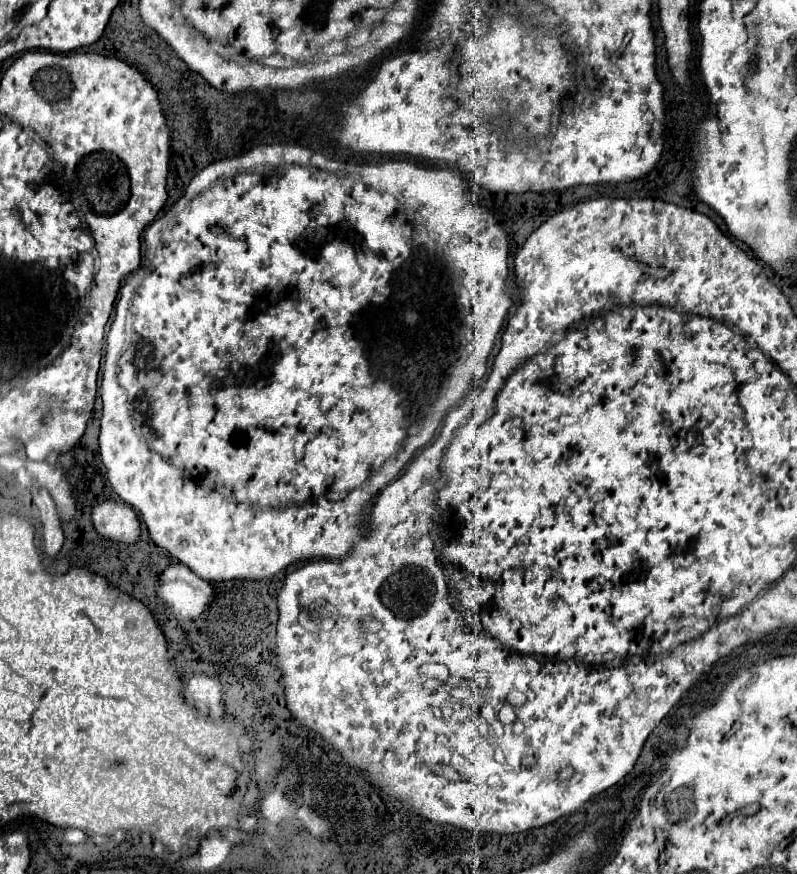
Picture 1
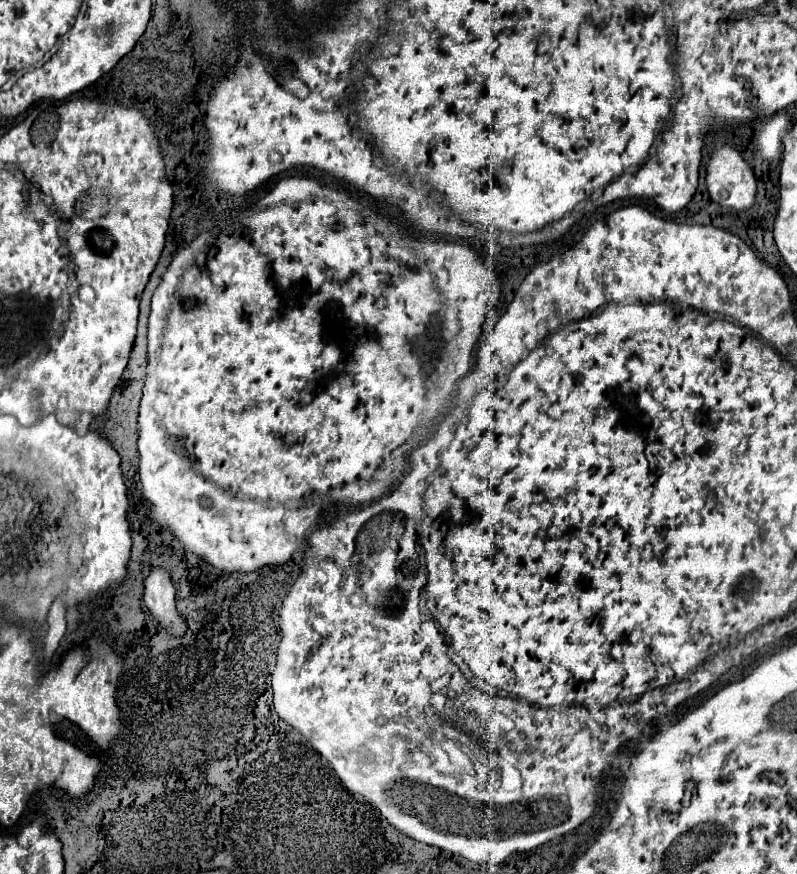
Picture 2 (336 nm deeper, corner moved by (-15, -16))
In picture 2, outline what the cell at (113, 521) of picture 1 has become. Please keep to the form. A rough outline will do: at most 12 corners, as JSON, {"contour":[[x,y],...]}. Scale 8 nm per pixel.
{"contour":[[152,568],[144,602],[168,636],[188,630],[168,572]]}

